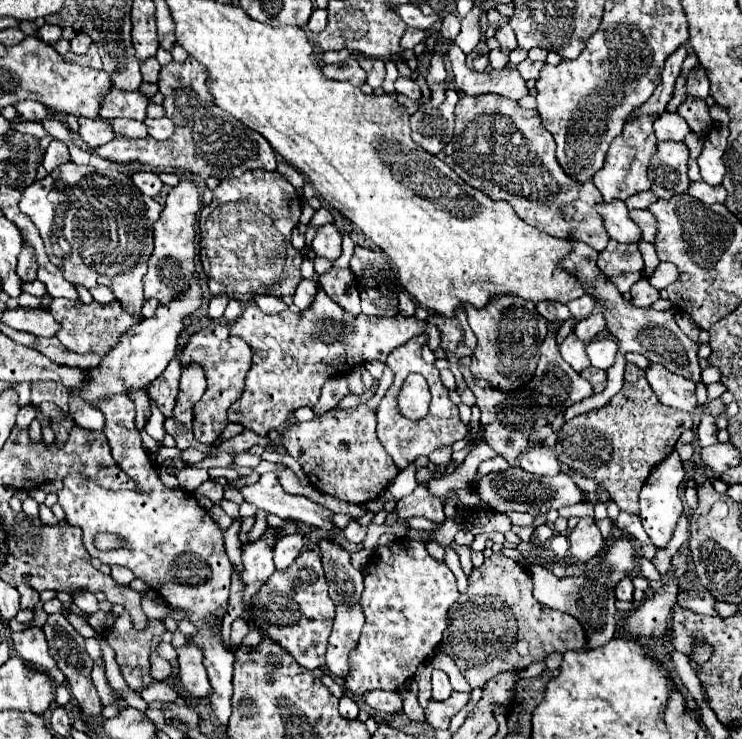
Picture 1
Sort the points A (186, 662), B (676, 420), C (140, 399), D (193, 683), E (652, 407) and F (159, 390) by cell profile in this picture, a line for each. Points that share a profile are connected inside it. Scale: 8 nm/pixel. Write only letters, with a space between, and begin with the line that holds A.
A D
B E
C
F

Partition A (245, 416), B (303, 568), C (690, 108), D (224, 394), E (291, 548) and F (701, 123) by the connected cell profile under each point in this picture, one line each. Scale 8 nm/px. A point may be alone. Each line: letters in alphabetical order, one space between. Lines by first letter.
A
B
C F
D
E

